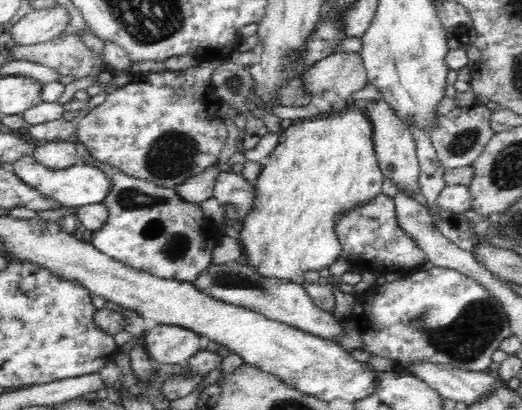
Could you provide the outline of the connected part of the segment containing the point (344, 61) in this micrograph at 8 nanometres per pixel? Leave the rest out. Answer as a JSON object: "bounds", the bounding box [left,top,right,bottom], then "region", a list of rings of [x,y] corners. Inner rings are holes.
{"bounds":[305,51,368,108],"region":[[[340,51],[325,57],[318,61],[317,65],[313,65],[307,73],[305,73],[305,84],[309,86],[312,93],[321,94],[331,107],[342,108],[344,103],[355,92],[361,90],[368,83],[366,76],[366,67],[363,56],[360,51]]]}

